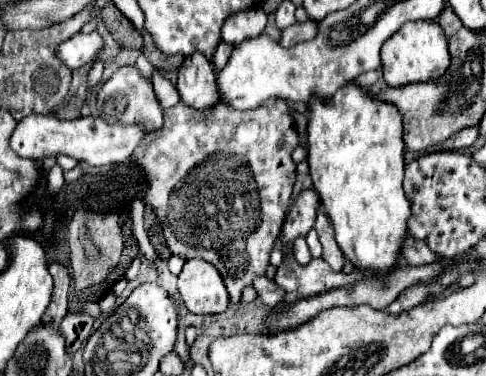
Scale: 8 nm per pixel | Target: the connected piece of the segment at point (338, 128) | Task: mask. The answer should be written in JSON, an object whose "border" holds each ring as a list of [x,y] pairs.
{"border":[[[354,81],[340,87],[324,103],[314,95],[308,107],[310,177],[320,195],[324,213],[332,221],[342,253],[354,267],[376,273],[388,273],[398,259],[408,265],[436,261],[438,255],[422,241],[412,239],[406,231],[410,205],[402,191],[404,141],[398,109],[388,101],[372,97]]]}

